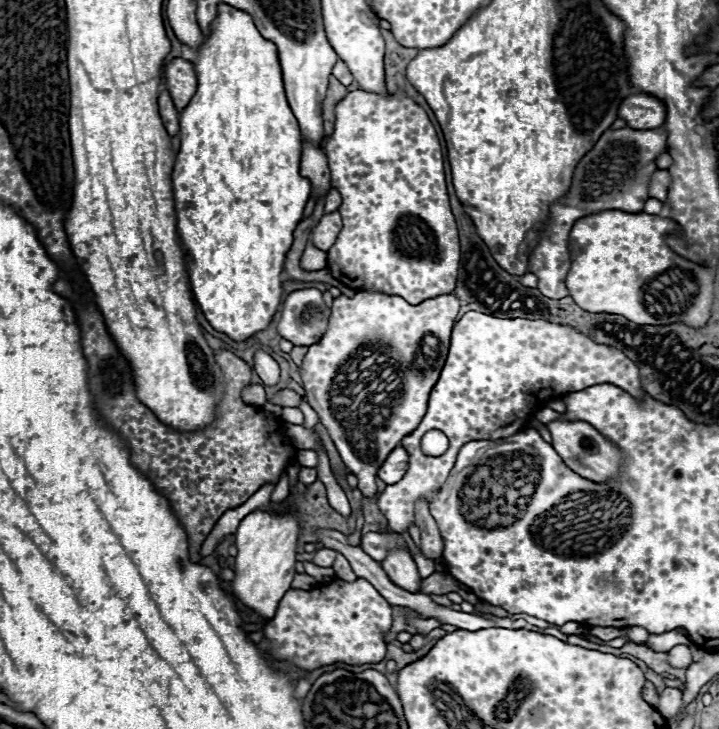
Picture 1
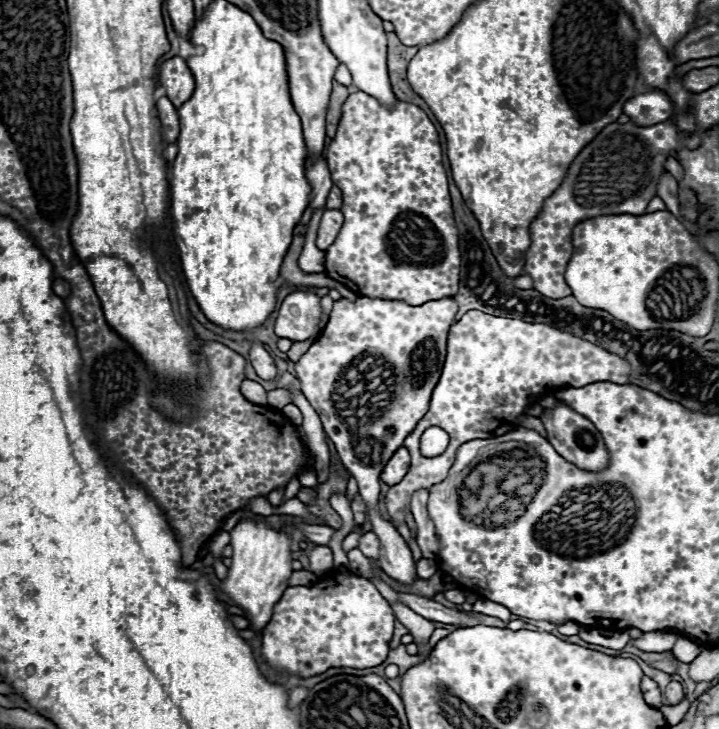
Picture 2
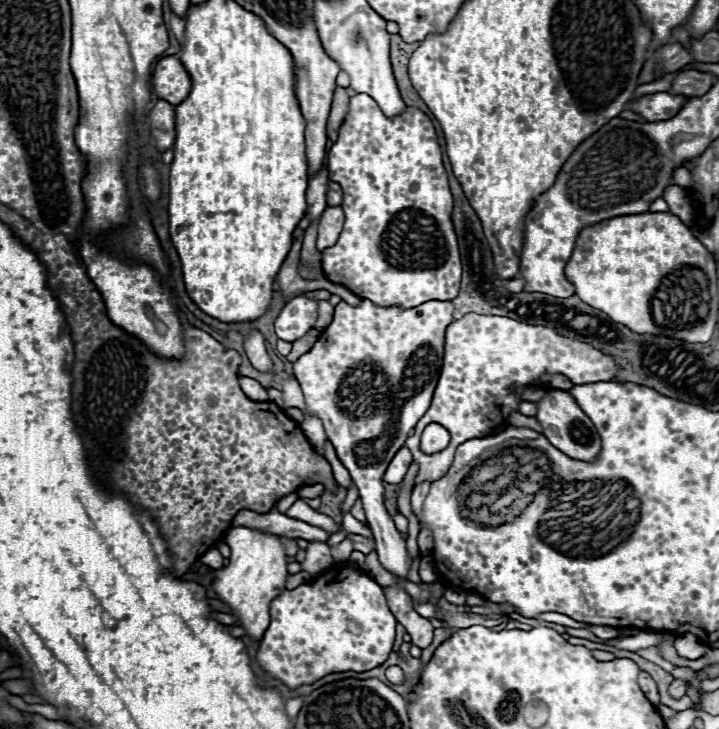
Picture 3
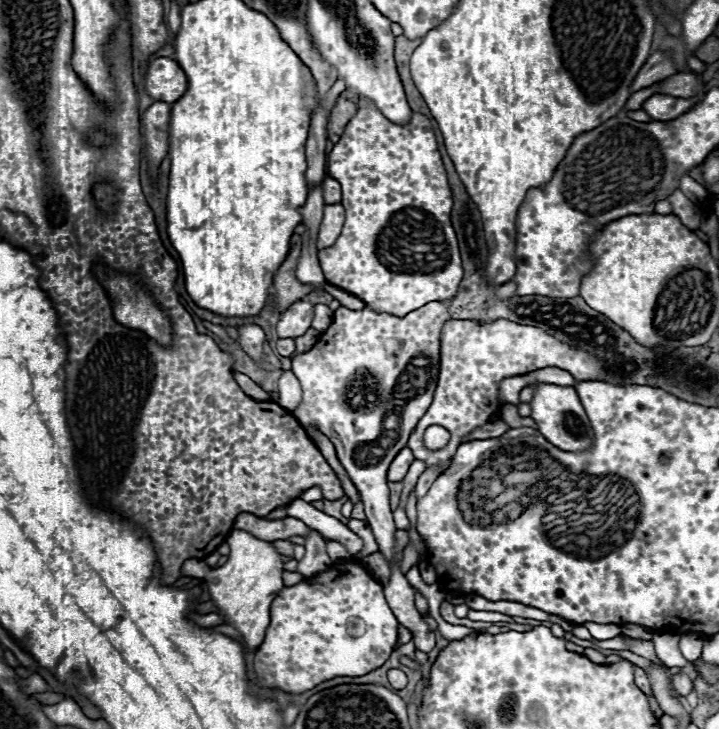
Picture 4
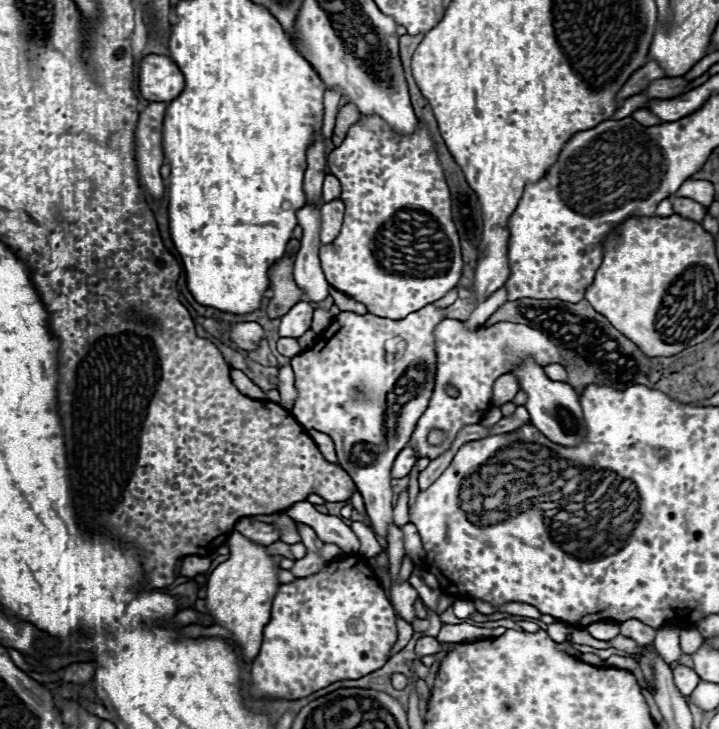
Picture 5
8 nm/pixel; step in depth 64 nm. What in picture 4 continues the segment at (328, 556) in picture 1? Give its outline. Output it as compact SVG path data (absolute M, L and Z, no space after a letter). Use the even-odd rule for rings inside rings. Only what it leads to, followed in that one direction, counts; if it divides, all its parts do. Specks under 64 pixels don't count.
M310 530L304 538L306 538L306 544L304 544L306 554L302 560L298 560L296 572L310 578L322 570L328 570L332 560L326 554L326 540L316 530Z

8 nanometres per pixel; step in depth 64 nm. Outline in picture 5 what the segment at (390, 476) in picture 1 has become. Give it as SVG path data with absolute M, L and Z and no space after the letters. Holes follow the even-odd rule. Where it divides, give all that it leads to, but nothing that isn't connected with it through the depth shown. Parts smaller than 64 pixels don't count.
M406 446L406 448L396 456L396 462L394 462L394 466L392 466L392 478L404 478L404 476L408 476L414 464L416 464L414 450L412 450L410 446Z

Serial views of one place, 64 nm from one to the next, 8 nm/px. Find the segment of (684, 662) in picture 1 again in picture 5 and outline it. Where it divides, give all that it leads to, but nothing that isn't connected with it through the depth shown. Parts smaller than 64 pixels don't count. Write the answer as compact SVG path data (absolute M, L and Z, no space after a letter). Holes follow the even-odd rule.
M694 626L682 628L680 630L680 648L686 654L694 654L694 650L698 650L698 646L702 644L702 636Z

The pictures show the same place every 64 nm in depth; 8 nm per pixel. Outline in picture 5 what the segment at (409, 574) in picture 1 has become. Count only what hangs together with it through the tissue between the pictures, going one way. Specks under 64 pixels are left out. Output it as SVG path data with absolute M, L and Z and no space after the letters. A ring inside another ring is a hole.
M432 304L416 310L414 314L408 314L398 322L372 314L358 316L340 312L318 340L318 430L334 440L338 464L356 482L356 488L364 498L368 518L374 530L382 536L388 534L388 524L392 522L390 480L394 458L408 444L414 426L422 416L422 410L426 410L430 402L434 388L436 352L432 330L442 318L446 318L444 310L438 310Z

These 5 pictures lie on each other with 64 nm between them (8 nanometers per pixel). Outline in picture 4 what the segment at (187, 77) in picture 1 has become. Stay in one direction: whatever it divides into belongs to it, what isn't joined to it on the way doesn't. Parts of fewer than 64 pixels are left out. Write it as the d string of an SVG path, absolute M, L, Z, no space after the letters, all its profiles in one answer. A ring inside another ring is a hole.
M154 58L146 66L144 90L156 102L174 104L188 88L186 76L176 60Z

